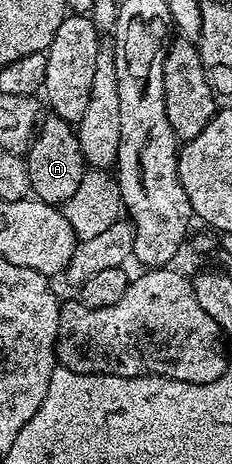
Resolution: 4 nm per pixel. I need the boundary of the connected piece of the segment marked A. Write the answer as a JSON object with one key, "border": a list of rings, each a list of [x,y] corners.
{"border":[[[57,117],[43,118],[35,134],[34,140],[30,142],[30,150],[25,152],[26,168],[28,169],[28,181],[33,198],[52,203],[55,205],[64,205],[80,188],[81,179],[88,172],[86,158],[82,156],[80,141],[76,134],[75,128],[66,123],[63,119]]]}

